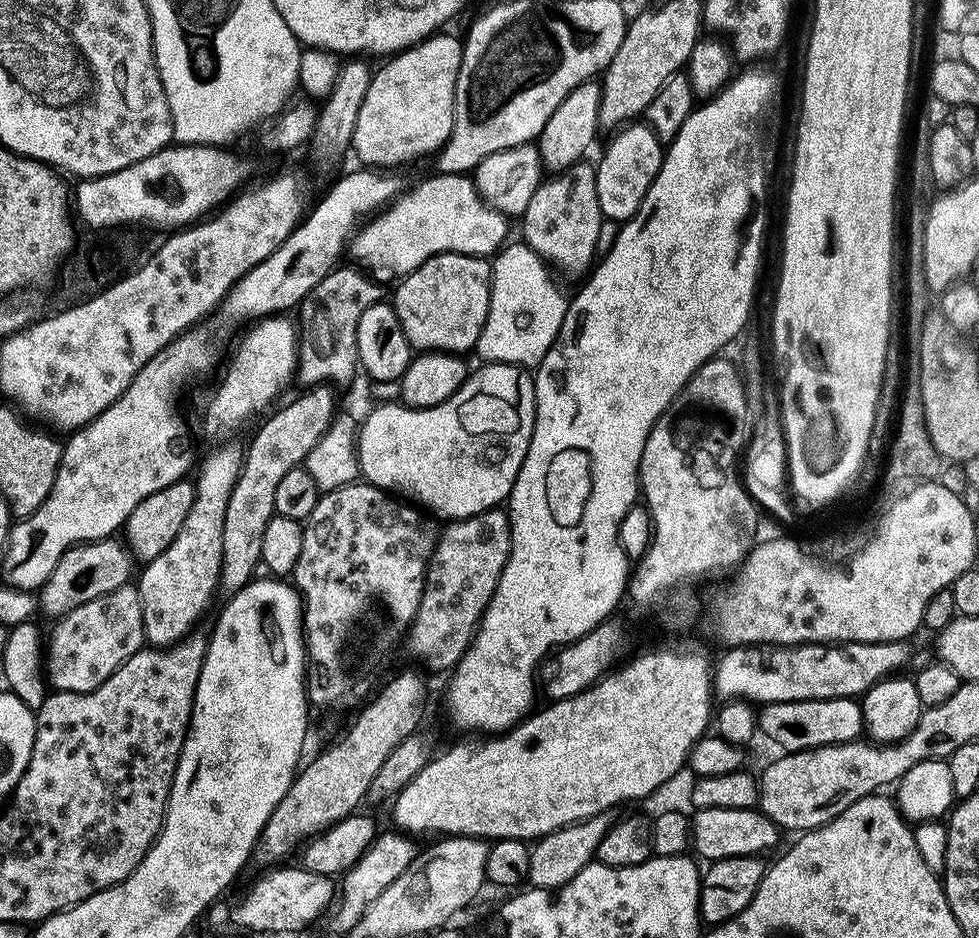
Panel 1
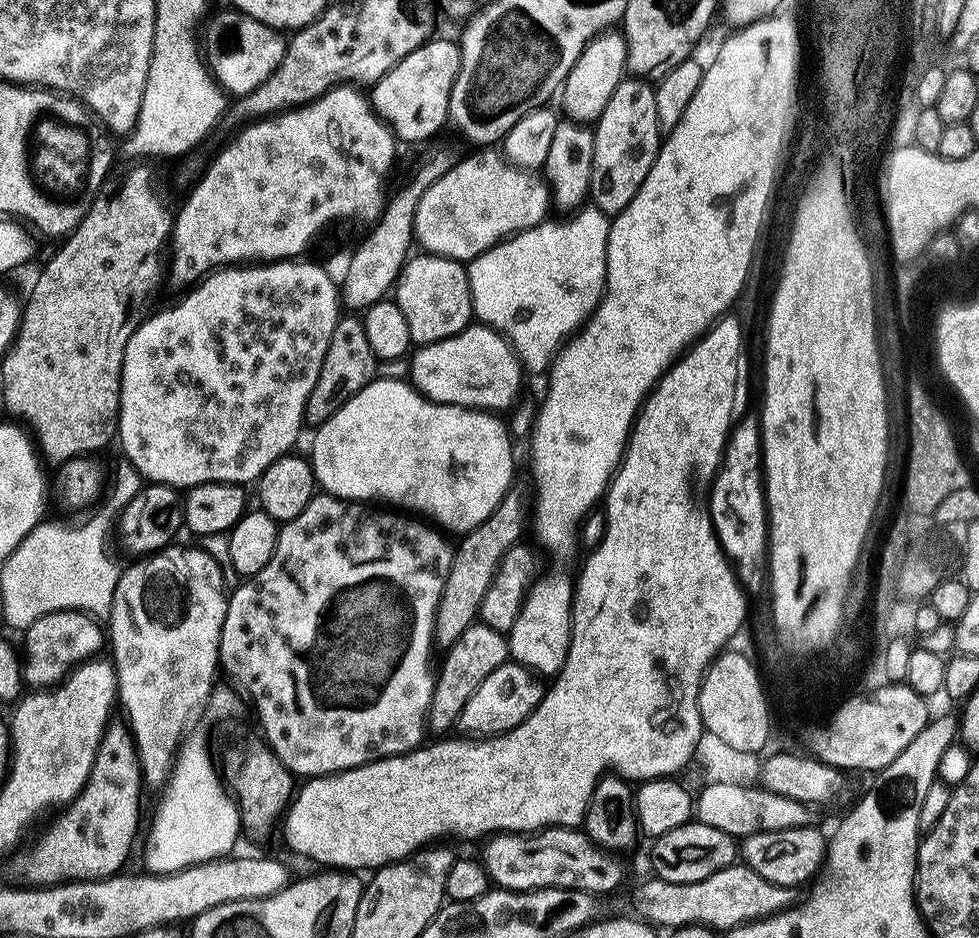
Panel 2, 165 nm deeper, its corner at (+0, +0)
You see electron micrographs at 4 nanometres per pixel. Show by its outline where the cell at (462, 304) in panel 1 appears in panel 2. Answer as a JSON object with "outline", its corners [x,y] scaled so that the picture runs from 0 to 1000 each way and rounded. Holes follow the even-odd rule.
{"outline":[[[429,271],[417,278],[402,309],[402,318],[419,346],[423,365],[444,365],[467,358],[481,349],[485,330],[479,287],[467,277]]]}

